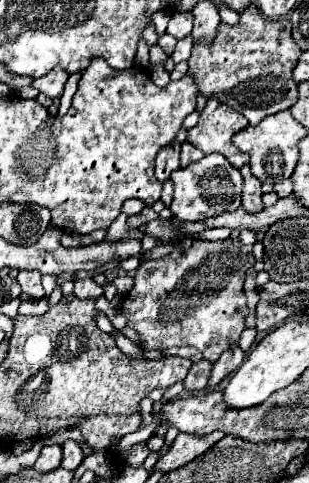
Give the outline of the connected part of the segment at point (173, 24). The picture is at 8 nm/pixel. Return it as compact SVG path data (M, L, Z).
M182 12L182 14L174 14L168 22L168 28L166 32L170 36L174 36L176 40L182 40L190 34L192 30L192 12Z

